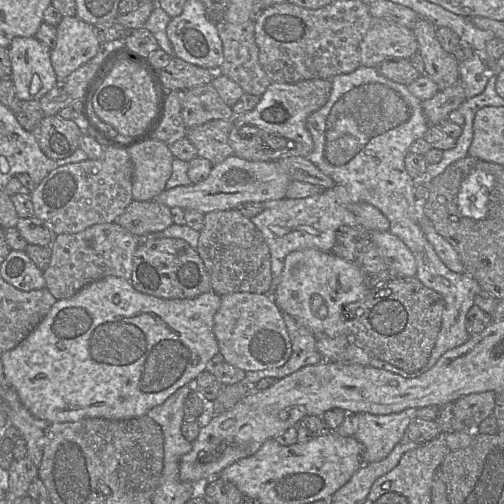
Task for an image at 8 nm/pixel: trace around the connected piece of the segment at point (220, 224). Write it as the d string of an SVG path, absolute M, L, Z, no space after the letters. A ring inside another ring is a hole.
M236 208L205 214L196 251L209 274L211 289L216 294L268 293L272 282L269 247L252 220Z

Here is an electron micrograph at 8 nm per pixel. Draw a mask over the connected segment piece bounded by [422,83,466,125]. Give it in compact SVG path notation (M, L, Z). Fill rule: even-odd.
M456 83L439 91L432 98L422 101L422 110L430 125L438 125L448 118L451 111L457 109L466 100L464 88Z

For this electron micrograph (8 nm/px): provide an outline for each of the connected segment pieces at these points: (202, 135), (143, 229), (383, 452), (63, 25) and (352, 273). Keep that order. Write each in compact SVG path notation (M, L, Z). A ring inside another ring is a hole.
M211 120L193 128L187 128L186 138L197 150L197 155L212 162L221 163L234 154L229 143L232 120Z
M133 200L114 221L136 236L158 232L173 224L171 208L158 201Z
M408 408L398 413L377 415L357 414L358 427L354 437L362 445L364 464L381 461L406 438L408 425L417 418L417 409Z
M76 15L63 17L57 26L56 45L50 54L57 80L63 80L78 67L88 63L100 46L97 27Z
M304 249L286 255L273 299L282 313L294 317L316 337L350 337L344 308L363 299L369 291L367 276L355 261L346 261L332 252Z

